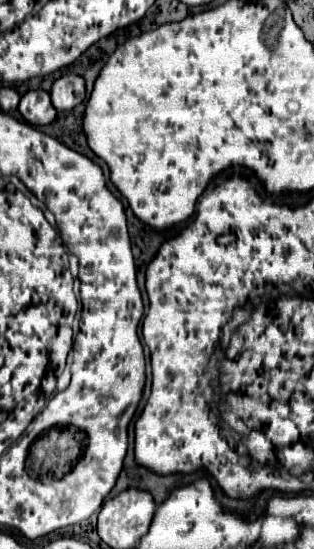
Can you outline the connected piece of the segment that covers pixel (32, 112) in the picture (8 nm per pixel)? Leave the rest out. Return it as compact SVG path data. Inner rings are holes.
M29 90L21 102L19 102L19 112L21 116L33 124L33 126L43 126L43 124L51 124L57 116L57 110L51 104L49 92L45 90Z

